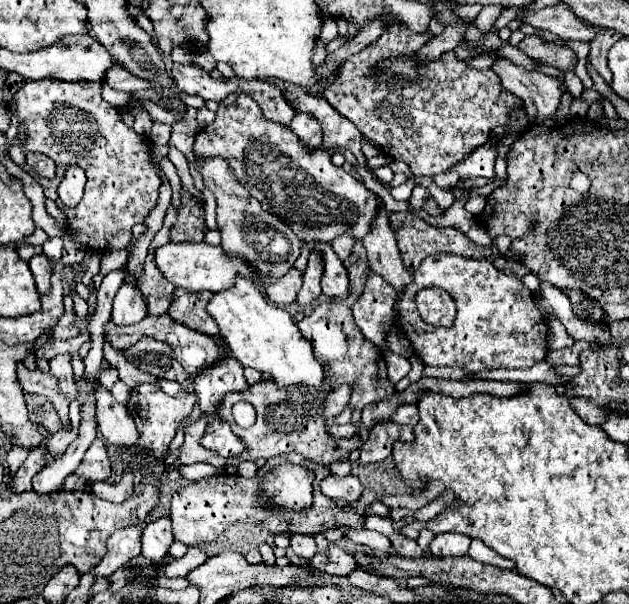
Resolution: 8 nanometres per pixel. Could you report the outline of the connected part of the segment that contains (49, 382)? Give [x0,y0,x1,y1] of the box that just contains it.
[17,362,69,422]

